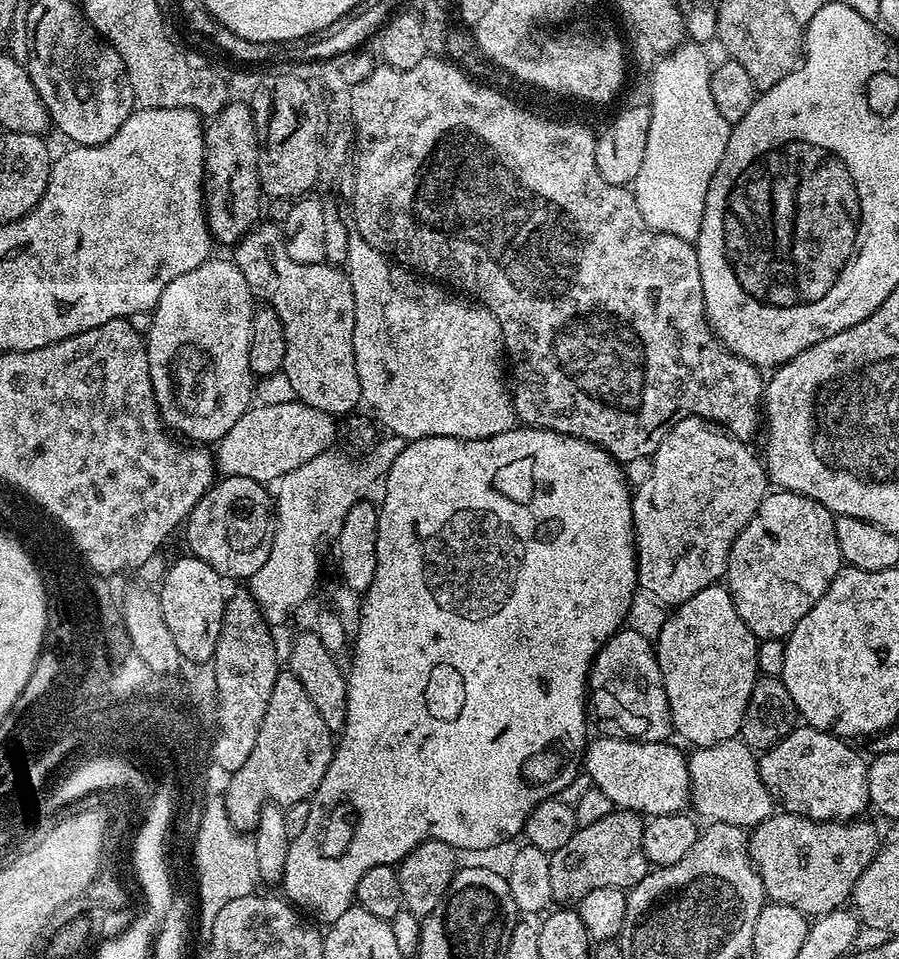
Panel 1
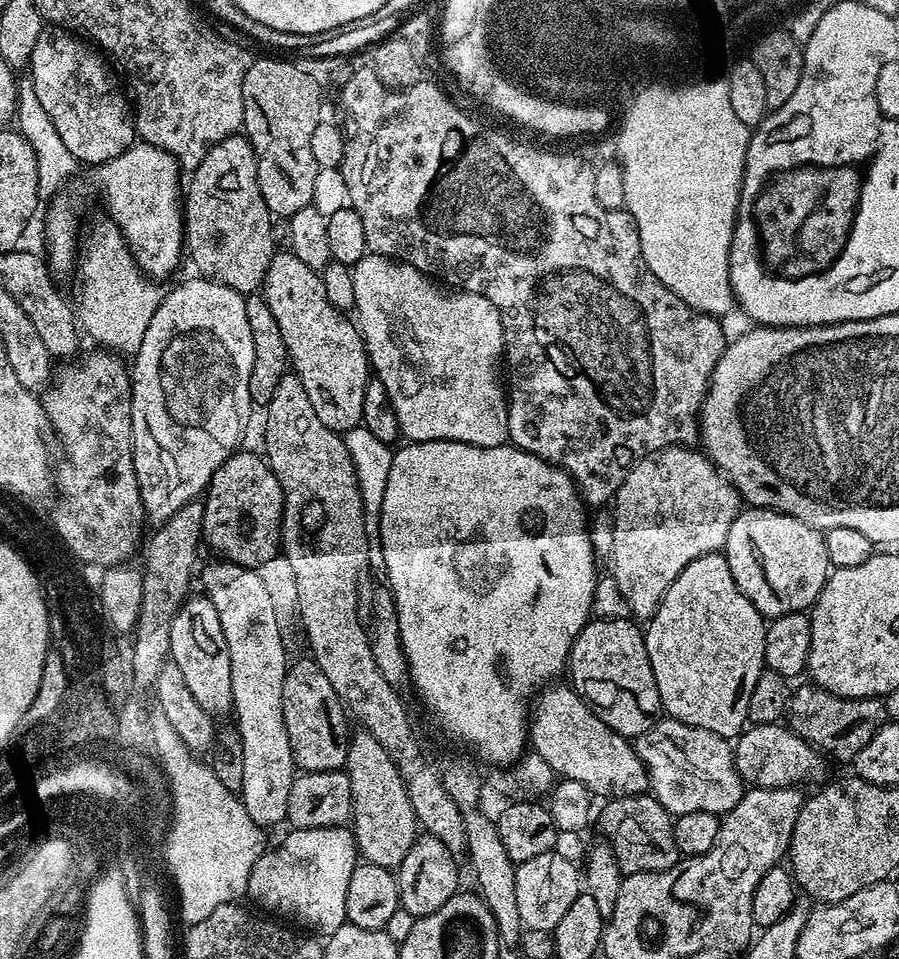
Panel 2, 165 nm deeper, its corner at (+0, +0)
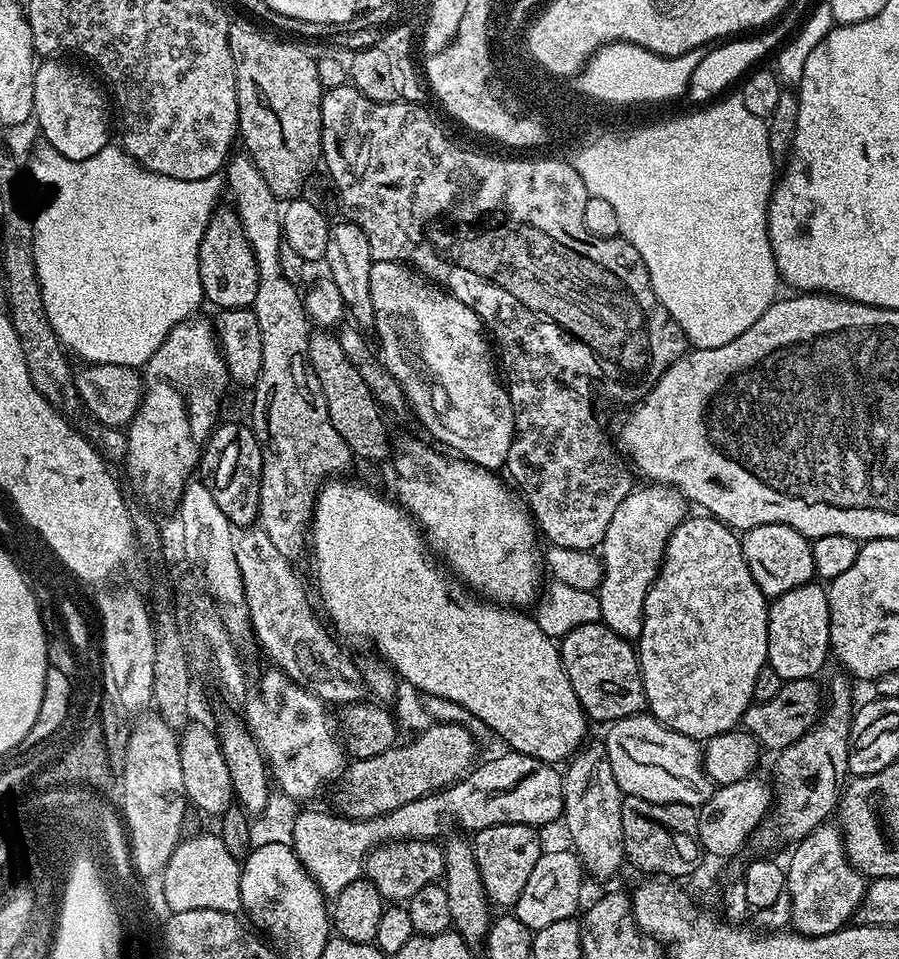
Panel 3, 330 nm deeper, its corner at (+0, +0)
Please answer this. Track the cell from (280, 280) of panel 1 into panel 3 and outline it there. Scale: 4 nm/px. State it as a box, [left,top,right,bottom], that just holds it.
[308,330,390,460]

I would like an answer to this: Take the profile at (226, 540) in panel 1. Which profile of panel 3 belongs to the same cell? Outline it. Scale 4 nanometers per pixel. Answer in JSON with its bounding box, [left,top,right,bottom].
[207,423,262,526]

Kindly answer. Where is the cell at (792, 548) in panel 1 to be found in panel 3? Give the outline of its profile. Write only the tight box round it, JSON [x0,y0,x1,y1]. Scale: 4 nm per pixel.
[743,524,816,598]

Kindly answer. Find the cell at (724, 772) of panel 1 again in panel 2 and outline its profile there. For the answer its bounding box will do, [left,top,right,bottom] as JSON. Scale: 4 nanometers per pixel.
[634,719,746,817]

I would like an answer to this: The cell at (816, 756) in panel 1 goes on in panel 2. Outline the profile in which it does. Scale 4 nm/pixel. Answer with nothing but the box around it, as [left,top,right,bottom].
[734,723,825,788]

